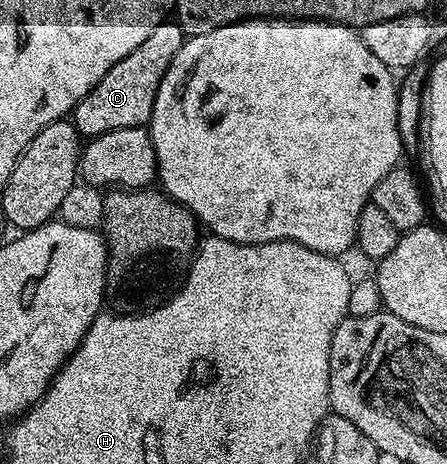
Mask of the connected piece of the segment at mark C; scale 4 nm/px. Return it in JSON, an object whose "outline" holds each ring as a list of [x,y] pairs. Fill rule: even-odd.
{"outline":[[[165,19],[159,27],[155,27],[155,31],[151,31],[151,35],[147,35],[147,39],[143,39],[143,43],[139,43],[139,47],[135,47],[135,51],[131,51],[131,55],[119,59],[119,63],[115,63],[115,67],[111,67],[111,71],[107,71],[107,75],[103,75],[103,79],[99,79],[93,90],[73,108],[71,120],[82,138],[92,139],[107,131],[119,131],[123,127],[148,126],[159,83],[163,83],[163,75],[167,75],[171,59],[179,55],[179,47],[183,47],[186,39],[185,32],[177,26],[176,20]]]}

